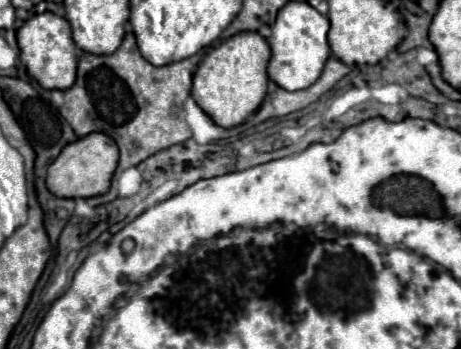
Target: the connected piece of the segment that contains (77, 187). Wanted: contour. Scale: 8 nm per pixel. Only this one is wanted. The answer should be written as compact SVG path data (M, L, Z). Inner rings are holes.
M90 133L62 149L58 159L48 167L46 175L46 187L50 193L56 197L66 197L66 199L76 199L76 197L94 197L94 195L104 195L110 189L110 179L112 173L118 165L118 145L114 139L102 133Z

